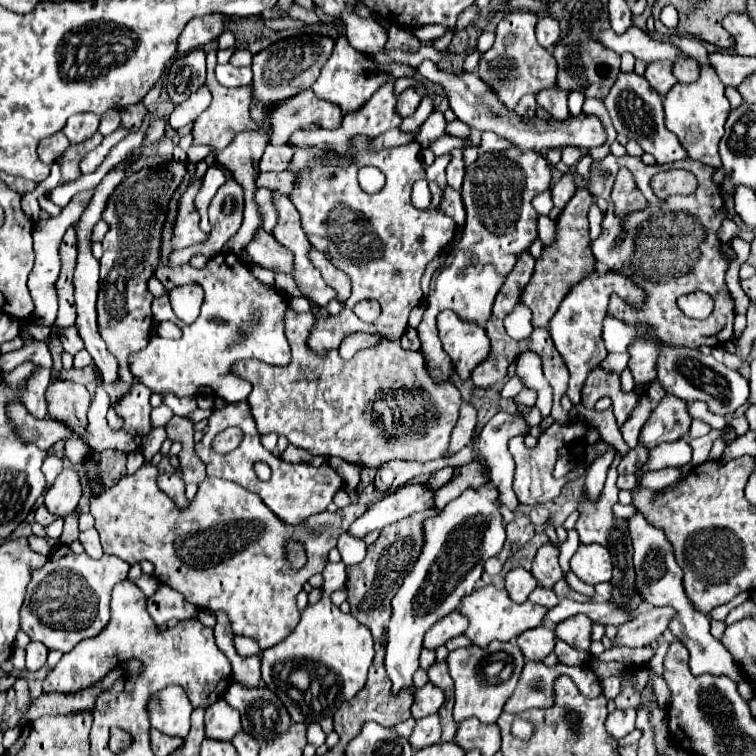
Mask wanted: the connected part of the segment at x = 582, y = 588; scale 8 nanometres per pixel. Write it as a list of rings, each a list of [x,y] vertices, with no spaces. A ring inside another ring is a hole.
[[[571,570],[568,572],[566,581],[568,585],[570,585],[570,588],[573,589],[574,591],[584,594],[589,598],[594,597],[595,595],[594,586],[588,585],[581,581]]]

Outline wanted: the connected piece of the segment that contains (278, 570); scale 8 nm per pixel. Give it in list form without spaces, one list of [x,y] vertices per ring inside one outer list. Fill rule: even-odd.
[[[142,465],[134,475],[122,477],[114,487],[106,489],[102,495],[90,501],[90,513],[96,517],[96,531],[100,533],[104,553],[116,555],[130,565],[140,563],[142,559],[152,561],[154,577],[160,583],[172,585],[172,589],[180,591],[188,603],[200,609],[208,609],[214,613],[226,611],[232,623],[232,631],[236,635],[256,639],[260,649],[270,649],[278,645],[278,641],[282,641],[294,631],[294,625],[298,625],[300,621],[300,613],[296,609],[298,591],[302,591],[302,585],[314,573],[322,573],[328,563],[328,551],[336,547],[336,539],[344,531],[348,531],[350,523],[362,513],[362,509],[338,509],[336,513],[324,511],[310,517],[300,529],[290,533],[256,493],[246,491],[232,481],[206,477],[206,481],[198,487],[196,499],[190,503],[190,507],[186,511],[180,511],[158,489],[156,479],[158,469],[154,465]],[[288,535],[298,537],[306,545],[308,563],[300,571],[292,571],[284,561],[284,537]]]

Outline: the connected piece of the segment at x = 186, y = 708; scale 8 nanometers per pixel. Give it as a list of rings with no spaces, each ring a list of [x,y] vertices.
[[[170,685],[150,701],[150,723],[166,735],[186,737],[190,731],[192,705],[182,687]]]

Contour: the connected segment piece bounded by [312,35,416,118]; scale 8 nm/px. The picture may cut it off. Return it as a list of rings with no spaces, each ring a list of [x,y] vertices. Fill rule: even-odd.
[[[338,35],[336,47],[334,47],[334,55],[322,67],[322,73],[316,79],[316,83],[312,85],[312,91],[320,99],[328,99],[328,101],[338,103],[344,118],[350,111],[356,111],[358,107],[362,107],[364,101],[370,99],[374,95],[374,91],[378,91],[382,85],[394,83],[398,77],[414,77],[414,75],[416,75],[414,67],[402,65],[402,63],[388,63],[388,65],[378,63],[370,55],[364,55],[364,53],[356,51],[348,43],[346,37]]]

